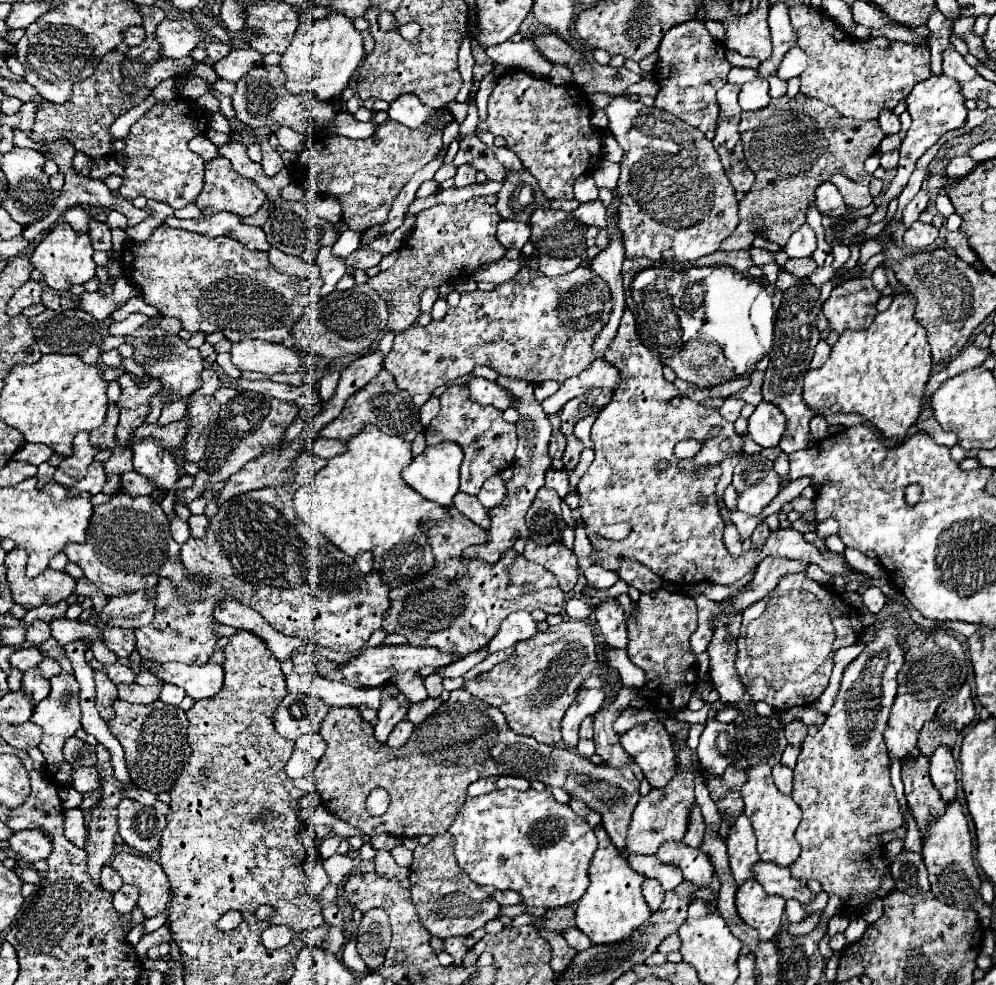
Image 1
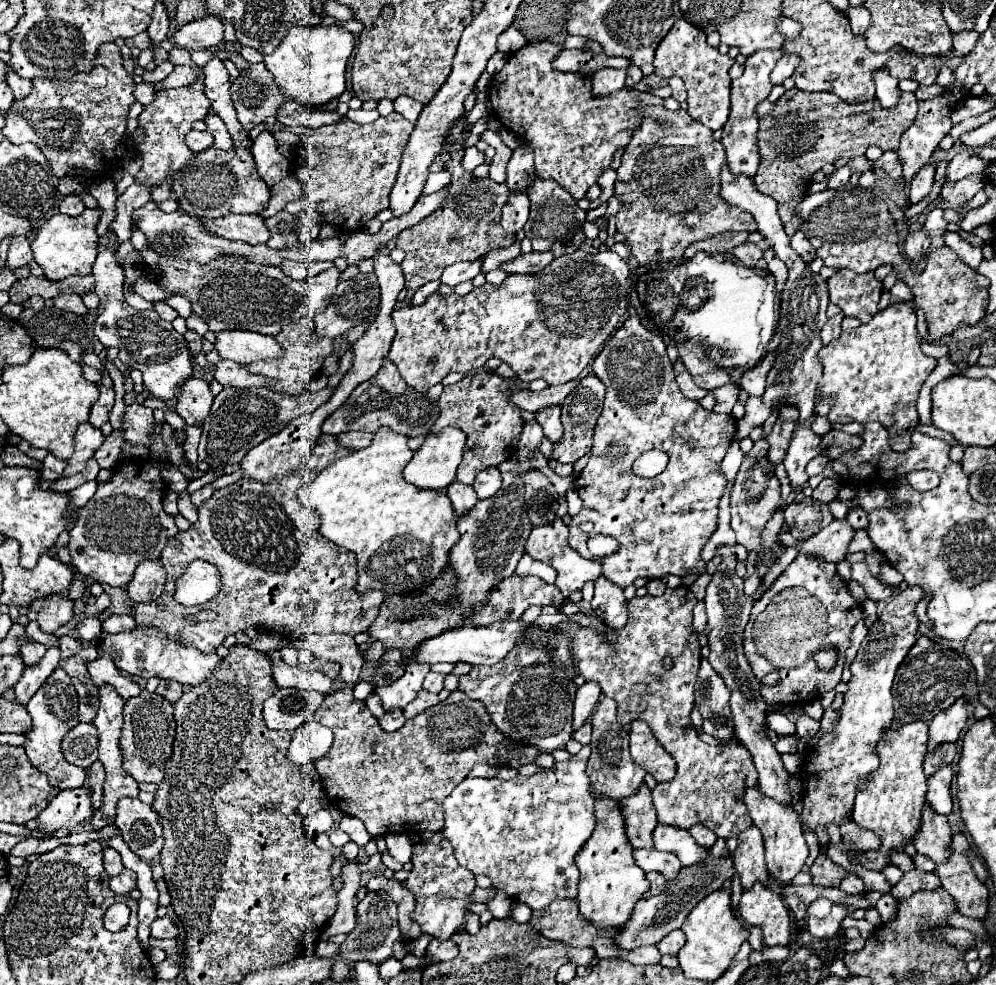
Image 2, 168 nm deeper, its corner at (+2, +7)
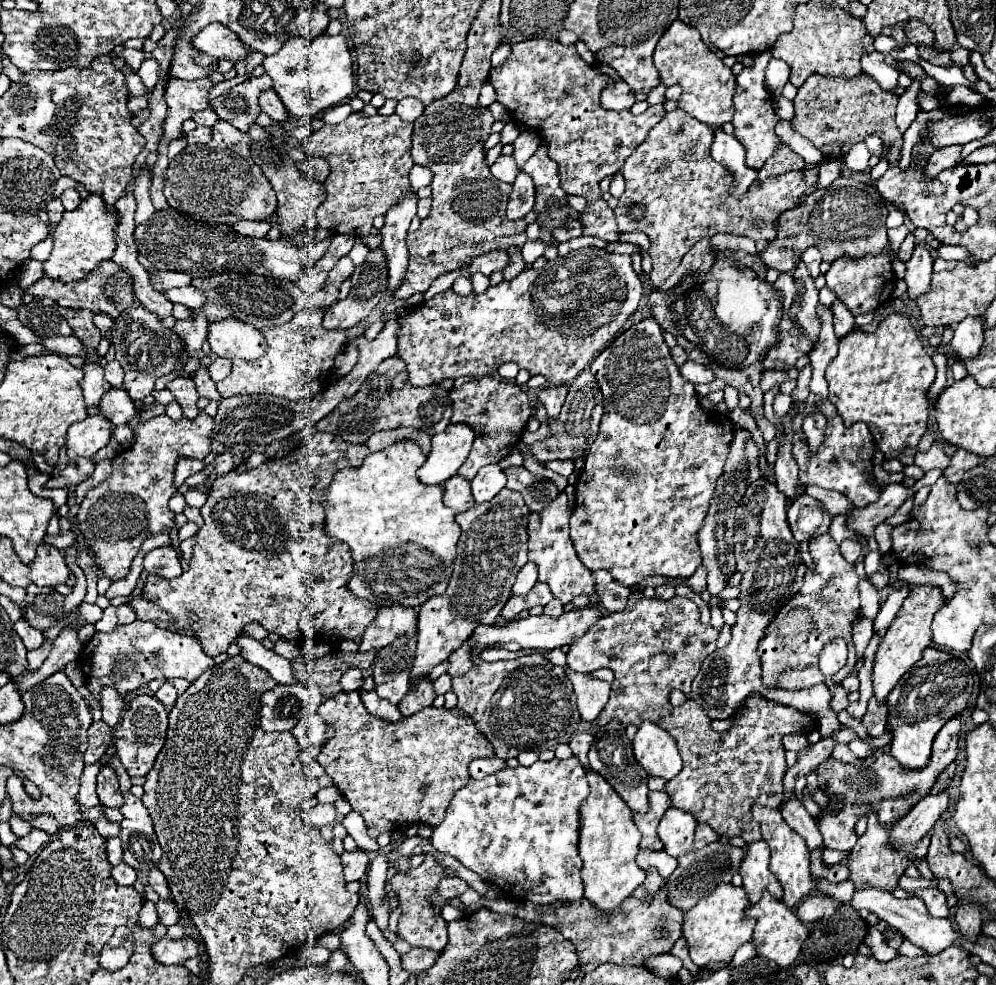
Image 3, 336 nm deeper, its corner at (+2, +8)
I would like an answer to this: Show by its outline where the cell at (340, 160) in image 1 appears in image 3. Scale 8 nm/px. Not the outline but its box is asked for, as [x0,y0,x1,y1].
[306,113,414,235]

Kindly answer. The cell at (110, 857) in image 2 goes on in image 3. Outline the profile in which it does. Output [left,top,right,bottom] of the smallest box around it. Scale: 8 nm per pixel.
[106,837,122,867]

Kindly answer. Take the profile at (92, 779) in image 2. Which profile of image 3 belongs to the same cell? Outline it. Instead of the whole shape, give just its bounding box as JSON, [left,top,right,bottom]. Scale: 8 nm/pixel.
[98,765,122,807]

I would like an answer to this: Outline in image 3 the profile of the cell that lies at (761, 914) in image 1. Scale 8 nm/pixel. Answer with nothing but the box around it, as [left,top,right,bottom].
[746,891,808,969]

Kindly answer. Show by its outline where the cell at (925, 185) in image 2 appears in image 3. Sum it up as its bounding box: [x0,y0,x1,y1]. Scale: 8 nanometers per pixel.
[924,145,964,177]

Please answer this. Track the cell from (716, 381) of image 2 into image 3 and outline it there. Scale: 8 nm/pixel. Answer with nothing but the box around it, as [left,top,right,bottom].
[680,359,716,385]

